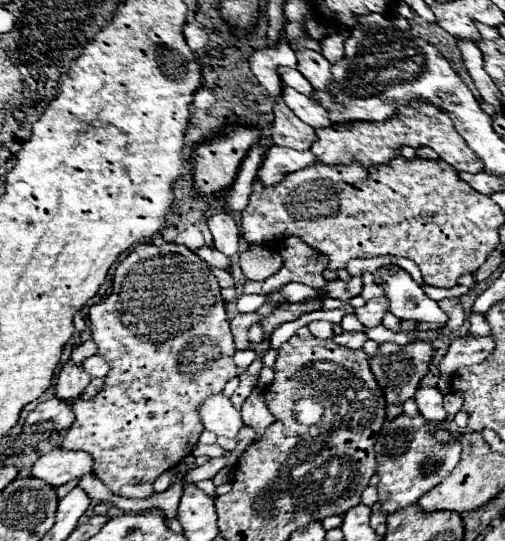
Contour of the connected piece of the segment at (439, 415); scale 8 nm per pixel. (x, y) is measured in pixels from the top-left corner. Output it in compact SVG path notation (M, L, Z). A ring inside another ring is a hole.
M421 387L415 393L415 403L419 407L419 413L431 421L431 423L441 423L447 419L447 411L443 409L443 393L439 389L431 387Z

